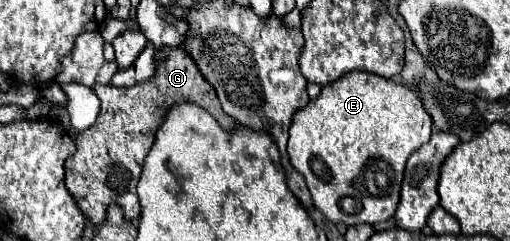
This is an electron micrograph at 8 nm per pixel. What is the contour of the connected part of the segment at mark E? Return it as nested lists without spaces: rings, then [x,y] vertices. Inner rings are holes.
[[[355,70],[325,86],[317,100],[293,116],[287,154],[291,166],[305,176],[313,204],[331,222],[375,224],[395,214],[407,158],[429,142],[431,126],[417,92],[395,80]],[[315,160],[321,160],[331,176],[315,174]]]

